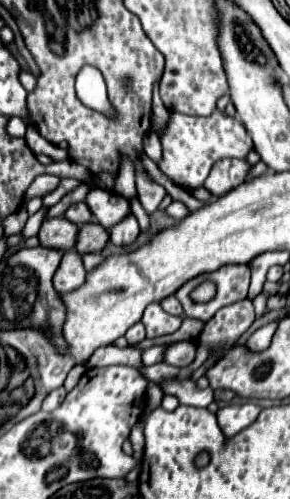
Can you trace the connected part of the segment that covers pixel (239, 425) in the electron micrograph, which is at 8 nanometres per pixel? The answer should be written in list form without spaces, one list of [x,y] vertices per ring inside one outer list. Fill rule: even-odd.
[[[255,403],[227,405],[217,411],[217,421],[219,421],[219,427],[223,429],[225,435],[235,435],[241,429],[249,427],[257,419],[259,411],[261,411],[261,407]]]

